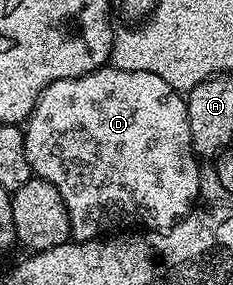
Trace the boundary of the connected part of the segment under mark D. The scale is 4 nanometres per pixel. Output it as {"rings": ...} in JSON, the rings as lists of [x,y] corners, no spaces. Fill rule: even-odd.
{"rings":[[[108,64],[77,78],[54,80],[44,89],[42,96],[38,96],[32,115],[29,116],[27,122],[23,123],[22,129],[26,144],[26,160],[32,165],[32,173],[35,177],[54,184],[54,188],[58,188],[58,192],[66,204],[66,212],[70,216],[72,238],[77,242],[91,242],[93,238],[102,238],[113,232],[123,231],[125,228],[139,228],[144,232],[163,232],[176,222],[183,220],[187,214],[191,214],[197,205],[196,197],[200,194],[199,164],[201,165],[201,163],[198,161],[196,153],[192,151],[188,103],[181,91],[170,88],[170,84],[166,84],[166,80],[162,80],[162,76],[154,76],[154,72],[118,70],[115,66]]]}

